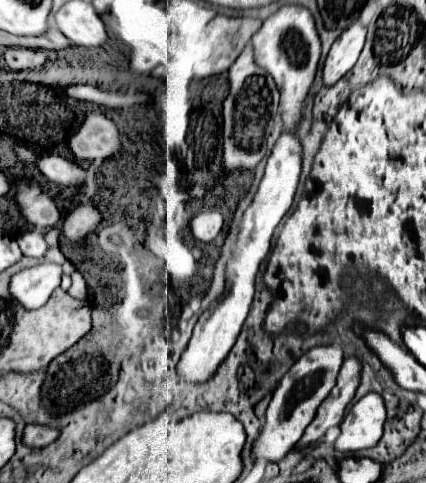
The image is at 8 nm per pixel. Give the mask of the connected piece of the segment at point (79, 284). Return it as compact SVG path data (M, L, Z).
M73 271L73 275L71 275L71 279L73 279L73 285L69 287L69 295L71 297L85 297L85 293L87 293L87 285L85 285L85 279L83 279L83 275L79 273L79 271Z

